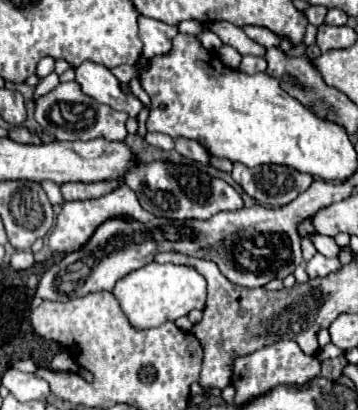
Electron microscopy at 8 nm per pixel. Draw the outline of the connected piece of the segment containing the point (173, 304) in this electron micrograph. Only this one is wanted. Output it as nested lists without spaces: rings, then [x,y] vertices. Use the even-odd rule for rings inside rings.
[[[150,262],[126,276],[122,276],[112,294],[116,296],[122,312],[130,320],[132,328],[148,330],[156,328],[168,320],[176,320],[186,316],[190,310],[202,310],[206,302],[206,280],[192,266],[176,266],[176,264],[158,264]]]

